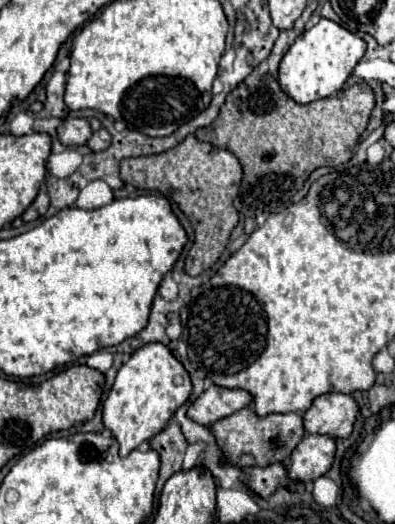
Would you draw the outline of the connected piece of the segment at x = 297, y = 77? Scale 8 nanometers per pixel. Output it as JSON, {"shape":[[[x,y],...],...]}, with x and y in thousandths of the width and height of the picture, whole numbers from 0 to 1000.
{"shape":[[[813,34],[792,53],[752,69],[752,76],[722,99],[706,122],[706,160],[716,176],[757,198],[782,198],[808,187],[828,187],[868,168],[904,118],[919,111],[924,92],[929,84],[909,69],[863,53],[843,38]]]}

